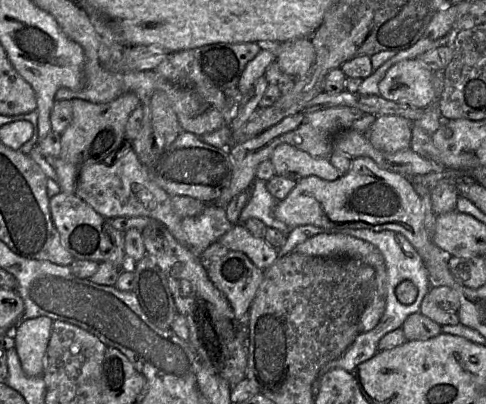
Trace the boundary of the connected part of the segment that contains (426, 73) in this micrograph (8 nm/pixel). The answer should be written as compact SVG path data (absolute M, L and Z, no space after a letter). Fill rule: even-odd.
M417 59L400 61L390 67L379 82L379 95L396 103L425 109L435 105L432 76L433 71Z

